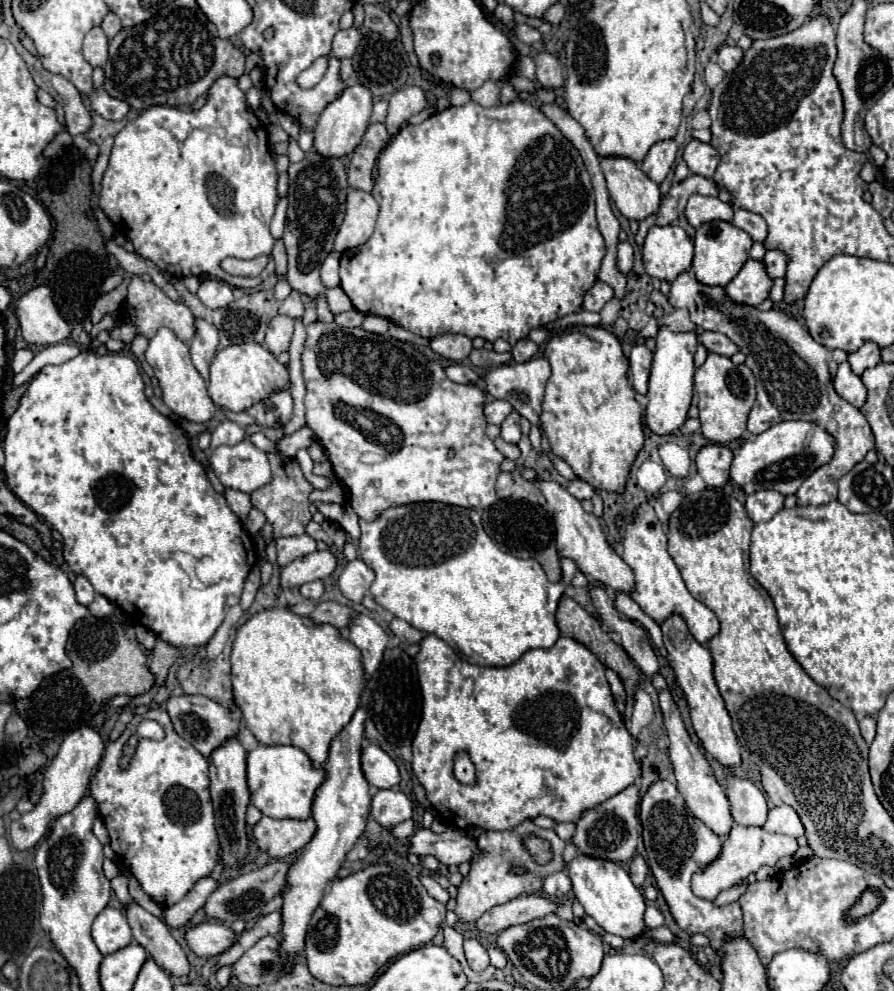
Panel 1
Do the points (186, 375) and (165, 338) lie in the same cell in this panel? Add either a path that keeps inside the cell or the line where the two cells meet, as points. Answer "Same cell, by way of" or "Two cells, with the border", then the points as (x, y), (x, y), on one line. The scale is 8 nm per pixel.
Same cell, by way of (174, 358)

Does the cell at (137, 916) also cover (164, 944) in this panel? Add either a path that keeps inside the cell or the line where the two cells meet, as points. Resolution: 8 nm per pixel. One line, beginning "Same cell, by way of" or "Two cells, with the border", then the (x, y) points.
Same cell, by way of (150, 927)

